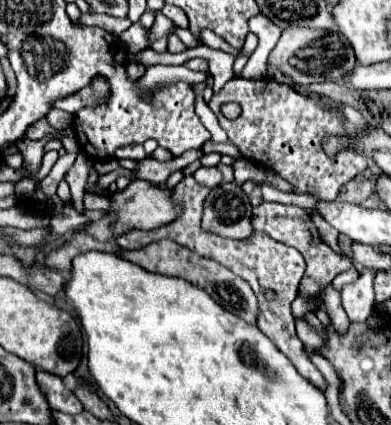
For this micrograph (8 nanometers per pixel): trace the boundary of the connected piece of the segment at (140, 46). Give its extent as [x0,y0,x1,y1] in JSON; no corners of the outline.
[121,23,149,55]

